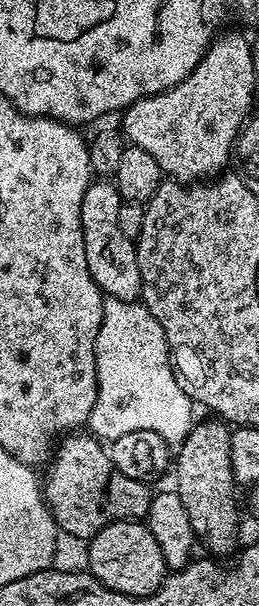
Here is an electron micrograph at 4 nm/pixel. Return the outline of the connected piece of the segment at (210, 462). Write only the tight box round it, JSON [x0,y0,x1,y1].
[172,418,238,558]

